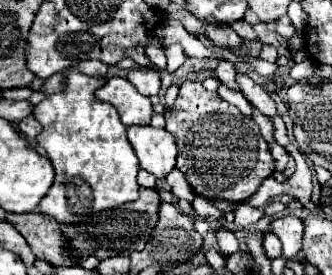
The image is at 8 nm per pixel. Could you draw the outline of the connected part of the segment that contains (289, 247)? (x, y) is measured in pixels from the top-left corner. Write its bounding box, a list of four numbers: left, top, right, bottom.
[271,215,303,259]

